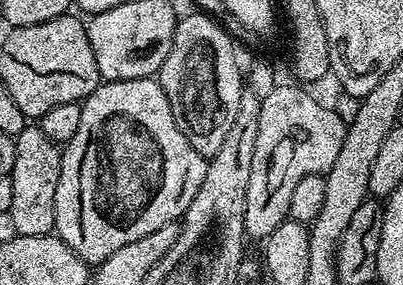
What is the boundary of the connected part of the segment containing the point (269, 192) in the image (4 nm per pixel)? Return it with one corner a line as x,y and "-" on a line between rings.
277,85
273,89
273,93
269,93
269,97
265,97
259,105
261,109
261,121
257,125
257,145
253,148
253,170
249,173
249,189
245,189
245,217
243,218
243,230
248,236
251,235
258,241
265,241
269,237
269,233
273,233
273,229
277,229
277,225
284,223
289,217
289,201
293,197
293,188
297,186
304,177
310,175
326,176
329,169
333,169
333,161
337,161
337,153
341,153
341,144
345,142
345,133
347,132
347,124
343,123
341,117
337,115
331,105
326,102
318,103
313,96
310,95
310,90
304,89
302,86
294,85
295,87
283,87

